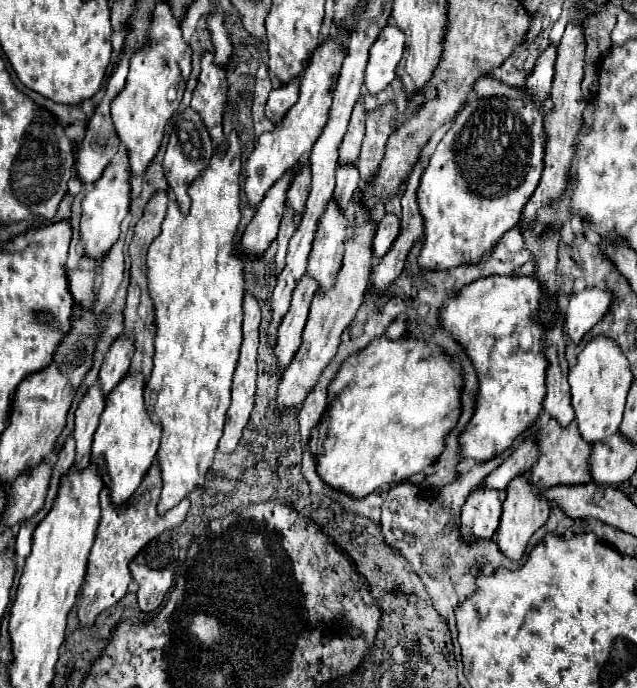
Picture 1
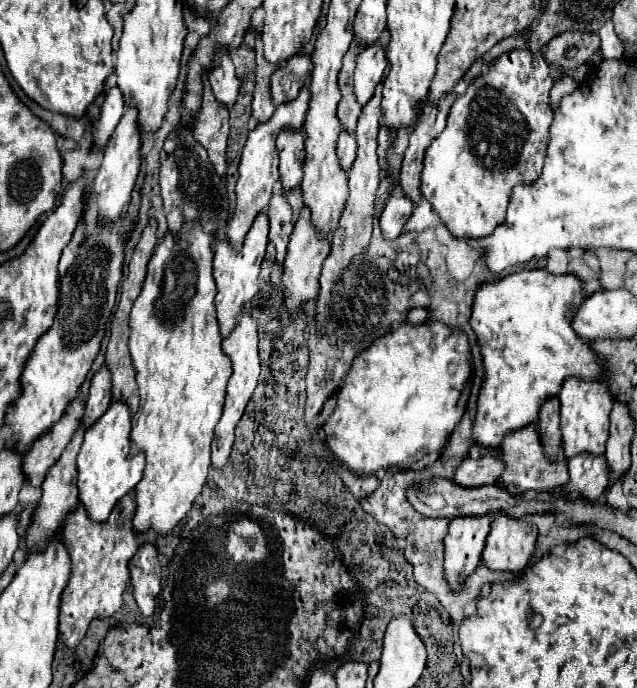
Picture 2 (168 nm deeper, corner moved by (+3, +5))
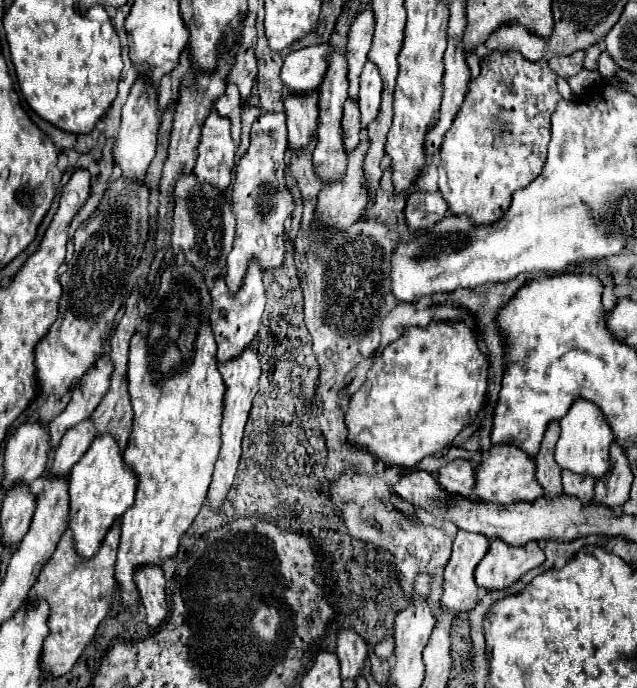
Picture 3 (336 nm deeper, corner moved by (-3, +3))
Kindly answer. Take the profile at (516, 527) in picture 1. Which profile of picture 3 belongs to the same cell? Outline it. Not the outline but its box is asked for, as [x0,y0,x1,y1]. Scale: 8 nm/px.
[476,539,544,589]

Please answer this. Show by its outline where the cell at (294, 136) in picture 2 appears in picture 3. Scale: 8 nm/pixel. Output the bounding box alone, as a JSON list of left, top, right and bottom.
[284,95,318,151]

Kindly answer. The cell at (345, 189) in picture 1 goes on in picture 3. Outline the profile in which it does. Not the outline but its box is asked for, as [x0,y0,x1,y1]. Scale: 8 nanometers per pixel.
[342,101,360,151]

